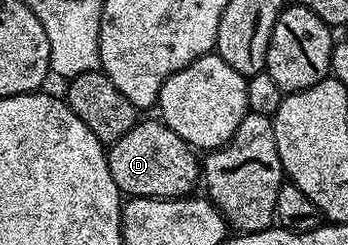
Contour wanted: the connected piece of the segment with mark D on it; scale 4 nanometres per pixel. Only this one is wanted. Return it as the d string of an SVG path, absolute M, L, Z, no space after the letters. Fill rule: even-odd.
M152 116L144 120L136 121L125 136L121 136L116 142L110 143L107 150L107 163L109 172L113 172L113 184L117 184L120 195L133 198L186 198L191 190L201 182L201 162L196 151L173 132L173 128L166 126L158 117Z

